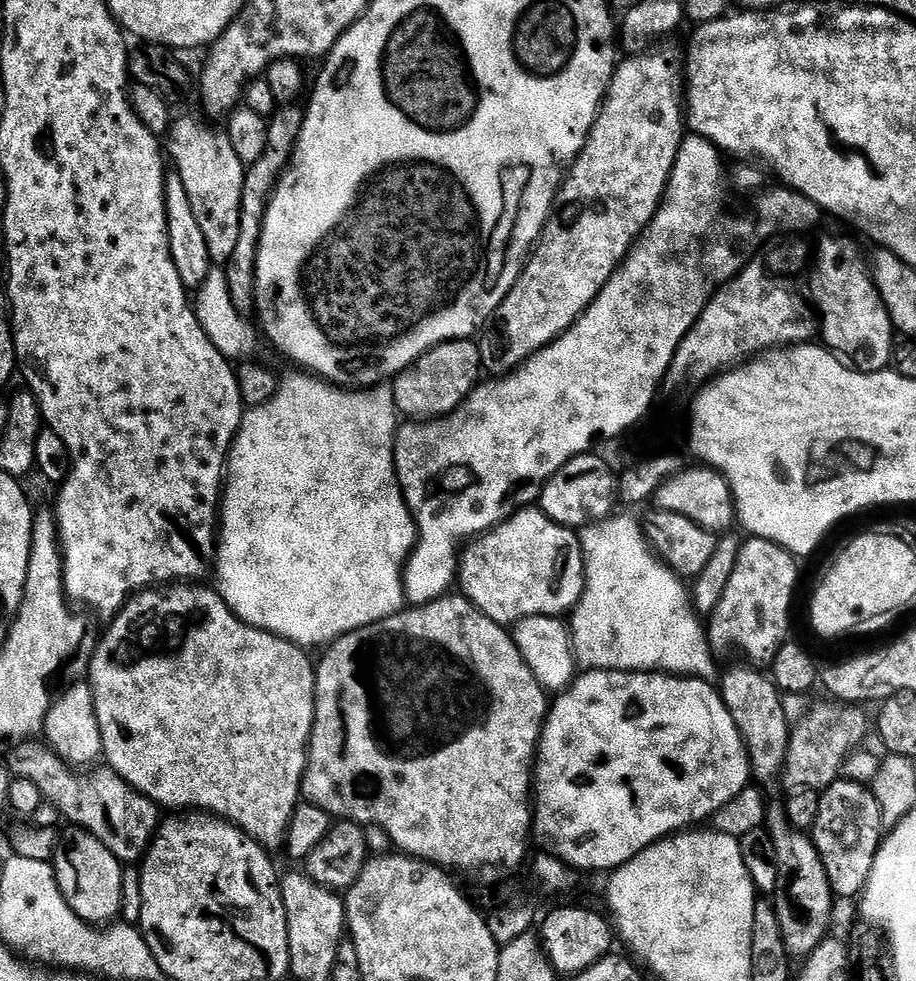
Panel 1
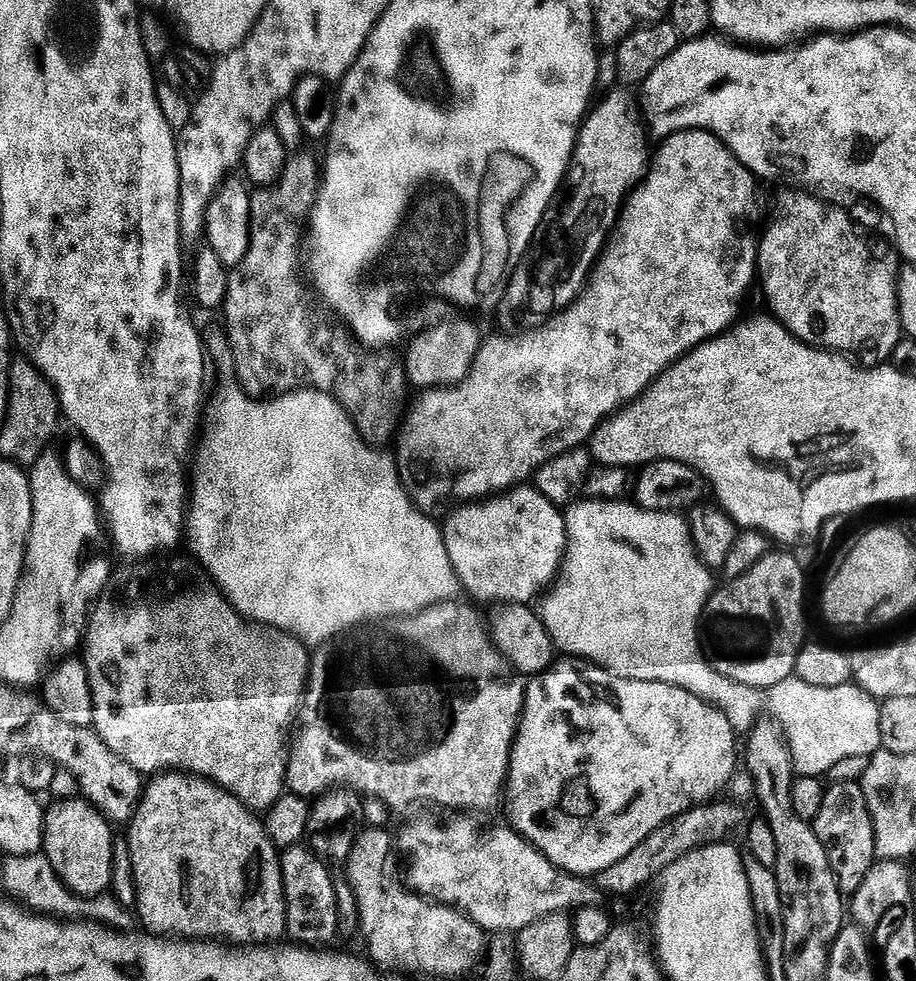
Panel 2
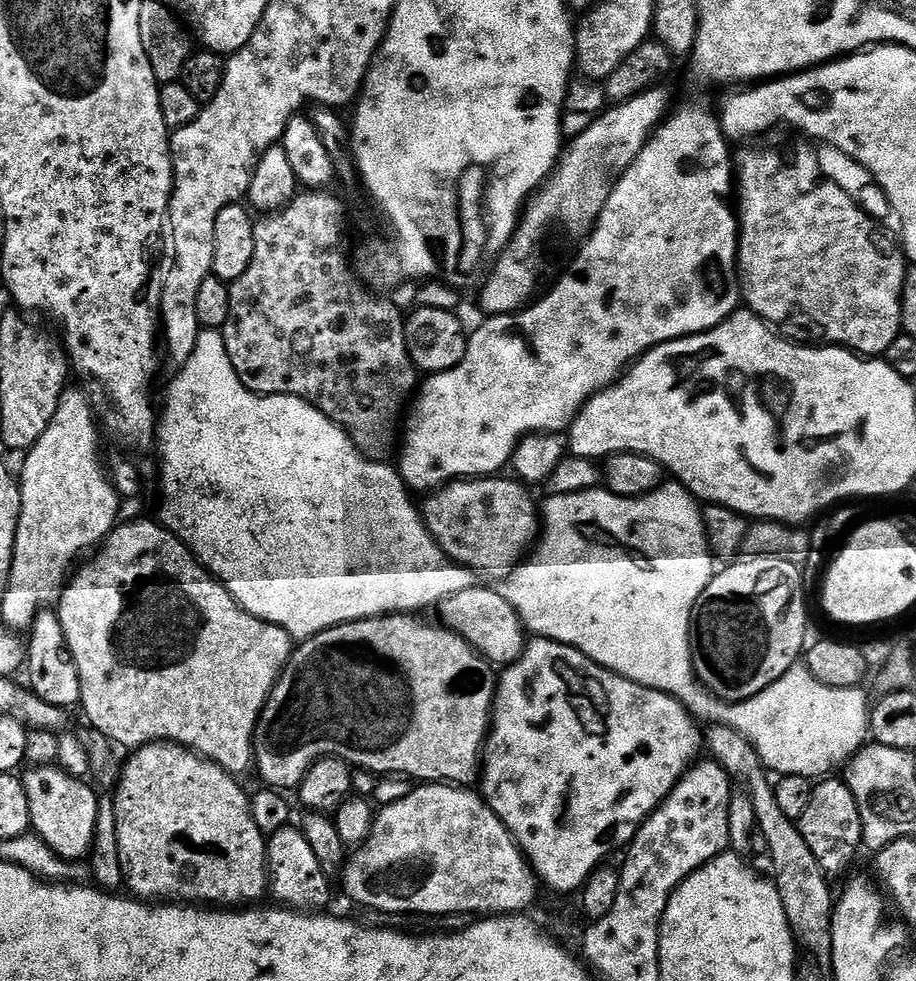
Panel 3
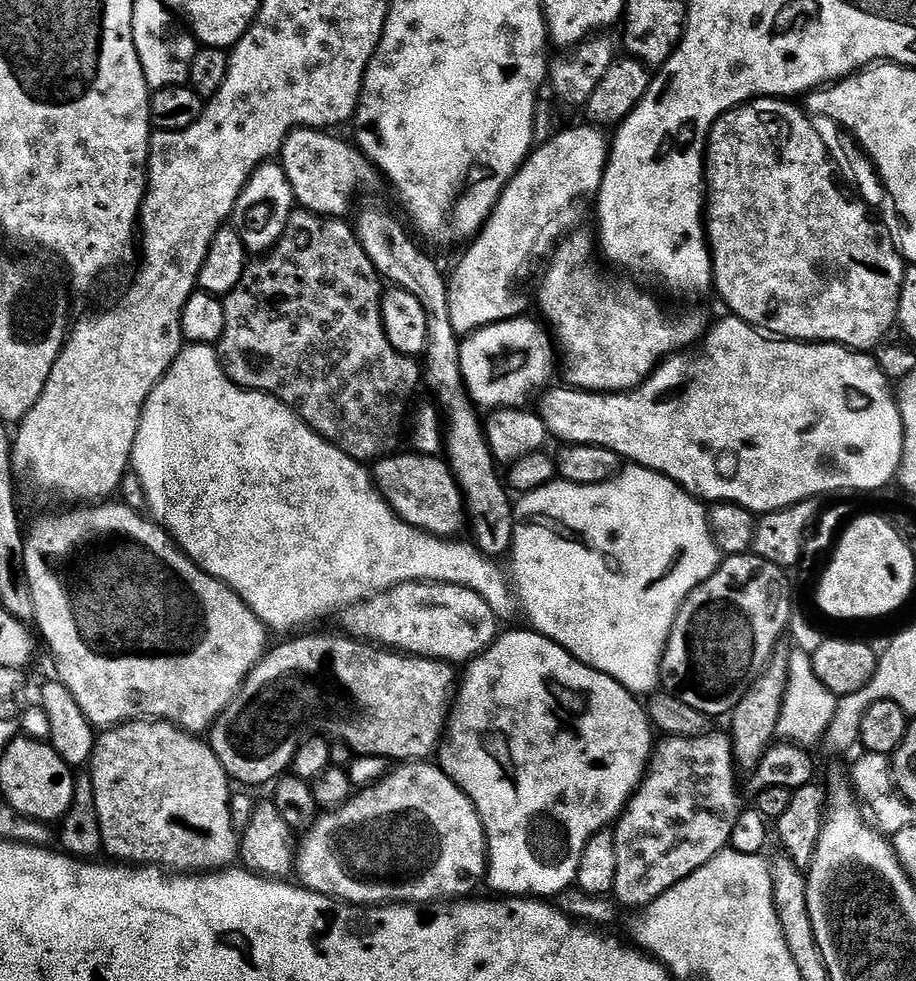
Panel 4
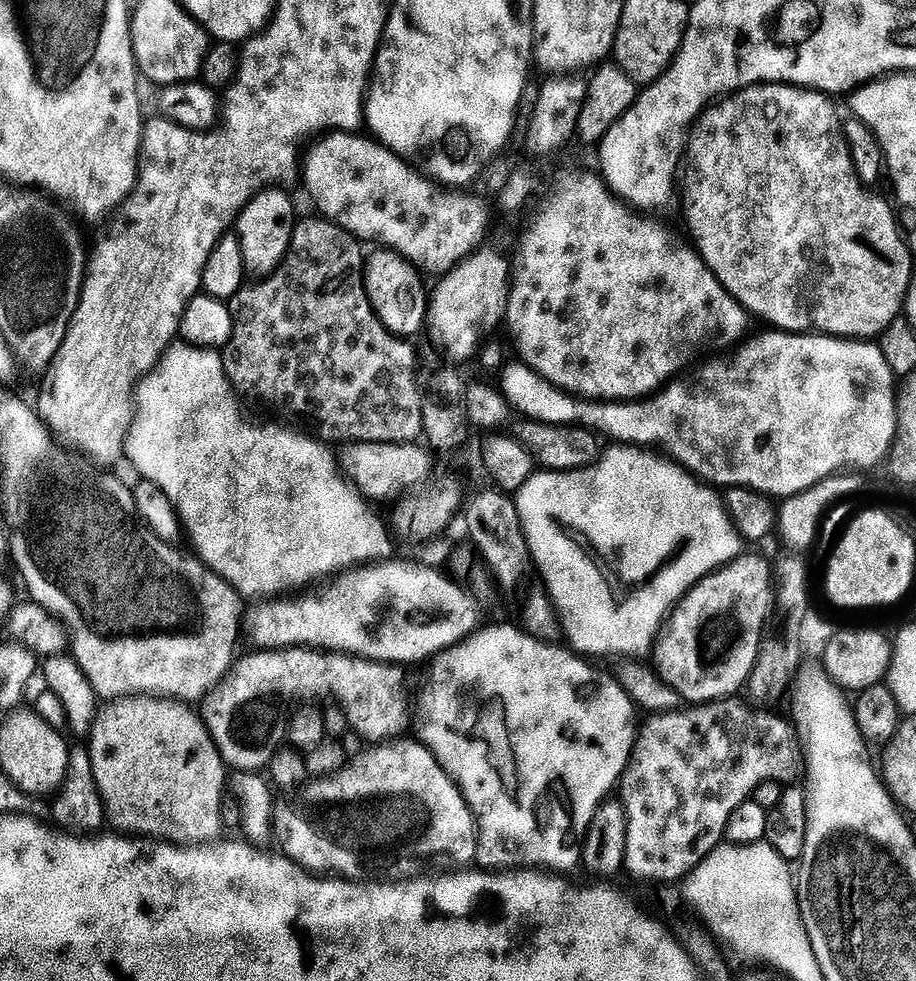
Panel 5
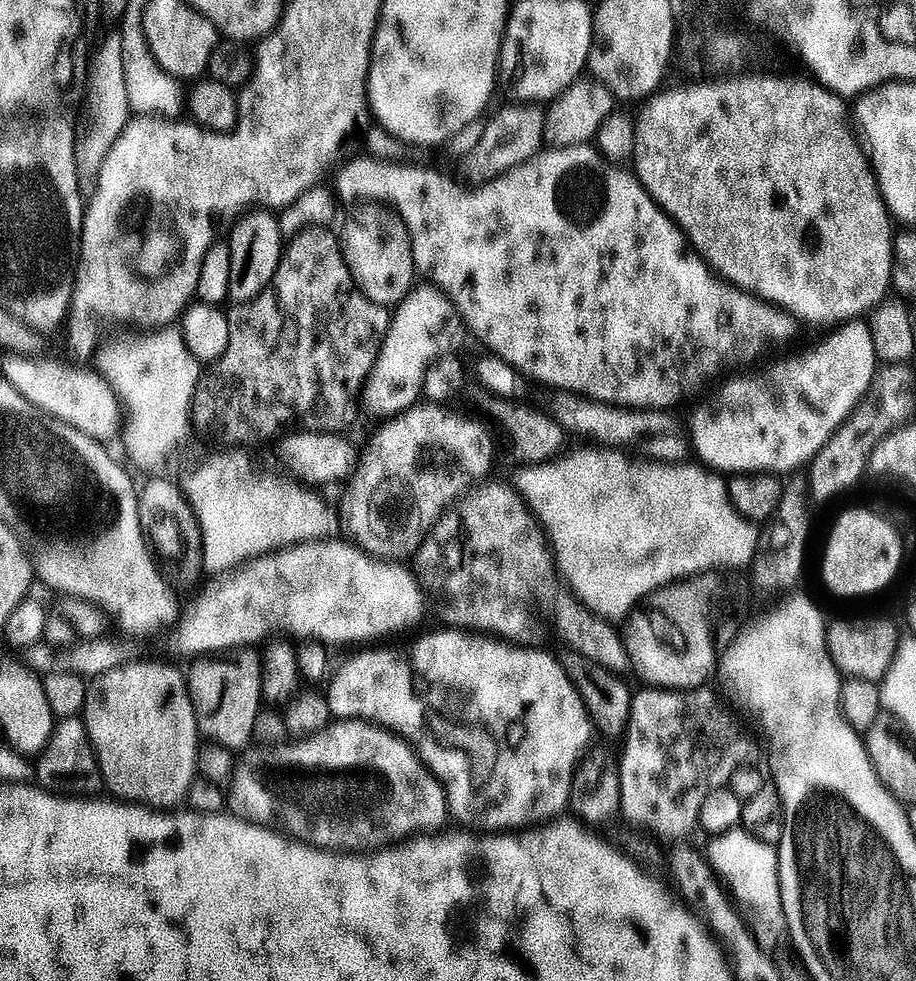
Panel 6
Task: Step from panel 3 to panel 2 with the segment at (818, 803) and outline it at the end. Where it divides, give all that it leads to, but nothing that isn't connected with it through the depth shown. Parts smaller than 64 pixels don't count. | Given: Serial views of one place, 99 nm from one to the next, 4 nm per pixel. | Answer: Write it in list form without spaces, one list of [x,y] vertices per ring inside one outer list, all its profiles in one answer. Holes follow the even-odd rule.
[[[844,780],[829,787],[822,798],[822,808],[814,821],[818,840],[825,847],[830,866],[839,881],[840,891],[851,894],[862,886],[869,870],[876,863],[876,827],[859,783]]]

